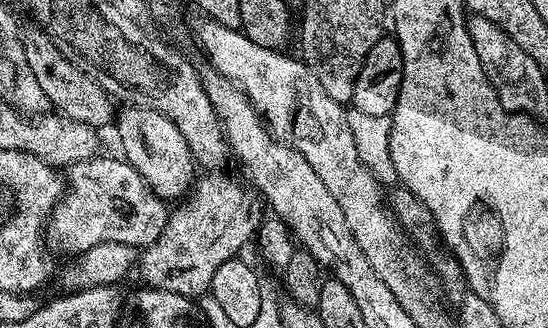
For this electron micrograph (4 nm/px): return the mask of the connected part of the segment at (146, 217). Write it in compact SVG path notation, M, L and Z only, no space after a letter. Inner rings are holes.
M96 154L91 160L70 165L65 172L65 191L59 197L59 248L78 254L101 242L117 242L137 250L148 248L161 232L169 215L168 205L143 181L141 174L122 158Z

